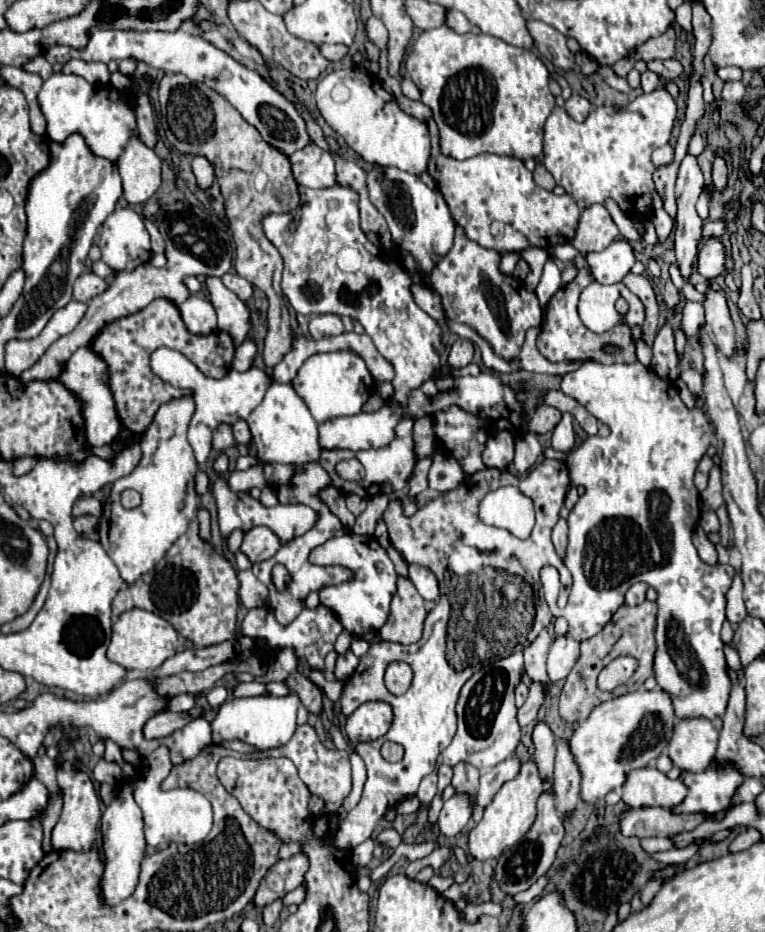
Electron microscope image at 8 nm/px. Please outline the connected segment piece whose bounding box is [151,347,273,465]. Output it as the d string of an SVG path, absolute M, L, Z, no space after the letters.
M167 347L155 349L151 353L153 373L159 379L167 381L167 367L169 367L169 383L175 387L193 389L193 395L195 395L195 415L189 423L187 439L195 451L195 459L199 465L203 465L211 453L211 435L217 429L217 425L221 423L233 425L239 419L247 419L249 413L263 401L267 387L273 383L271 375L267 375L267 371L257 369L257 367L251 367L245 373L231 369L223 379L211 379L211 377L205 377L191 361L187 361L187 357L179 357L179 351L167 349Z

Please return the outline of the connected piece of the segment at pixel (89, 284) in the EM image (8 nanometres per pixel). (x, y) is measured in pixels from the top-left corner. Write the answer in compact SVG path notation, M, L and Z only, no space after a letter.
M87 271L87 273L83 273L83 275L77 277L75 287L73 287L73 299L87 303L89 299L101 295L105 289L107 289L105 279L101 279L101 277L97 277L95 273Z

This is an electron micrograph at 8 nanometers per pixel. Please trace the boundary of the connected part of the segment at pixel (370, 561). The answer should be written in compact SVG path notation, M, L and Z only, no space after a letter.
M357 533L333 537L331 541L315 547L309 555L309 561L315 565L343 565L355 571L355 579L333 587L323 587L319 591L321 603L327 605L327 609L331 609L339 617L345 631L349 631L355 637L363 637L363 633L377 633L385 625L389 617L389 603L395 593L397 573L387 551L377 543L375 537Z

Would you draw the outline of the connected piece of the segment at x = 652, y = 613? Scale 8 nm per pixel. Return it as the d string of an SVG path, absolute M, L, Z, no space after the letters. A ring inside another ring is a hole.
M643 601L635 607L629 607L629 605L621 605L613 619L603 627L601 633L597 633L595 637L589 637L587 641L581 643L581 657L579 661L575 663L575 667L571 669L565 685L563 685L563 691L561 691L561 697L559 697L559 715L565 723L569 725L577 725L581 721L585 721L591 713L593 707L601 705L603 701L609 701L609 699L615 699L615 697L621 697L625 693L631 693L631 691L637 691L643 681L653 675L653 657L655 657L655 621L657 621L657 603L655 601ZM621 655L631 655L639 661L639 669L637 673L621 687L617 687L615 691L601 691L597 689L597 675L599 671L611 663L615 657L621 657Z

